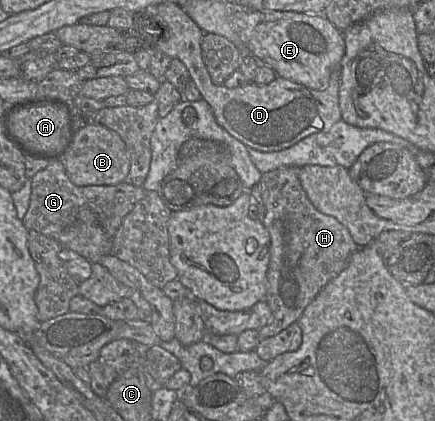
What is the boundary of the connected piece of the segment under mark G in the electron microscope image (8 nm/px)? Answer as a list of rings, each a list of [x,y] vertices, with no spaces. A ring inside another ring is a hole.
[[[61,161],[49,162],[46,168],[31,178],[31,183],[30,203],[22,222],[28,230],[35,230],[52,238],[76,220],[81,208],[87,207],[95,213],[108,237],[113,239],[124,217],[148,192],[143,186],[125,181],[116,185],[76,186],[71,182]]]

